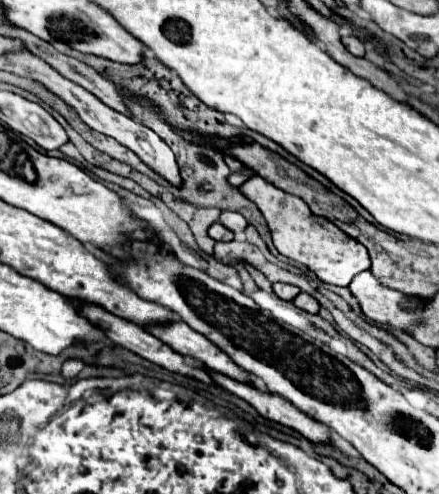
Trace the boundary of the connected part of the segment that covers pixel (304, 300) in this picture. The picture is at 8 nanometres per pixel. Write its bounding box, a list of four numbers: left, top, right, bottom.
[292,292,320,314]

